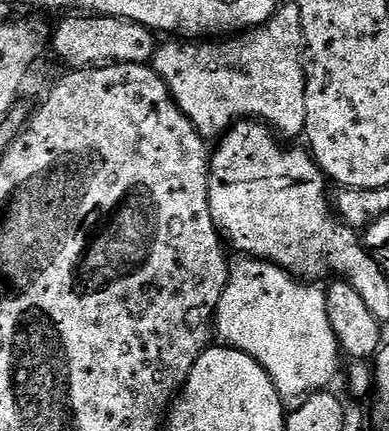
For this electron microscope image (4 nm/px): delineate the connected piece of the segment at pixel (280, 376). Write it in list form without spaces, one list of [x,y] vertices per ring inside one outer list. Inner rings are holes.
[[[241,256],[230,263],[228,284],[214,313],[214,327],[224,345],[239,349],[255,358],[271,378],[282,399],[294,400],[324,391],[337,374],[340,344],[335,338],[326,306],[326,291],[318,285],[299,281],[286,270],[269,261]]]

